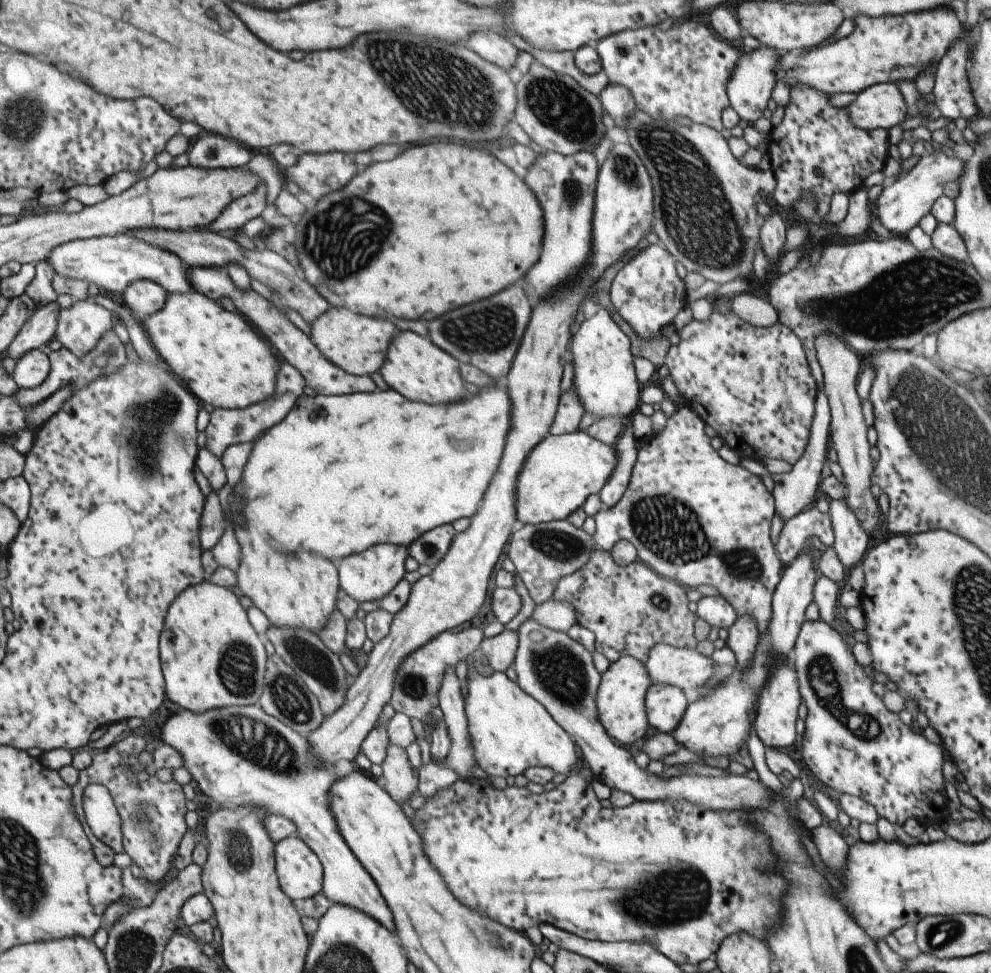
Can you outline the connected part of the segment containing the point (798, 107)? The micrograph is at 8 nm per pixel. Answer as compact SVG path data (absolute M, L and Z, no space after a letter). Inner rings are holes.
M795 83L790 88L787 105L781 122L771 128L767 134L767 159L770 170L774 174L775 187L771 196L781 208L789 208L803 191L812 192L817 201L816 217L824 219L830 209L830 198L834 192L849 194L862 186L863 180L872 172L882 169L885 159L888 157L887 131L883 129L871 129L864 131L848 121L847 107L835 107L829 103L829 96L814 88Z

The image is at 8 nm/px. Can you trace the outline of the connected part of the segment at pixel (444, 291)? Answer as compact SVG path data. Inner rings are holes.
M429 142L423 146L413 146L389 162L371 164L359 176L355 176L355 180L351 180L347 188L339 192L333 191L319 199L313 204L313 208L307 208L304 214L295 218L294 221L294 226L291 231L288 230L288 233L290 238L291 234L295 234L294 250L299 266L305 274L305 280L323 294L322 297L330 306L337 306L337 308L343 306L343 308L349 308L351 312L359 312L373 318L403 318L403 320L431 320L447 310L493 296L495 292L515 284L527 272L527 268L531 268L531 264L535 264L535 260L539 258L544 226L539 201L523 179L515 176L495 156L483 150L469 148L463 144L453 144L453 142ZM367 248L379 248L379 250L367 256Z

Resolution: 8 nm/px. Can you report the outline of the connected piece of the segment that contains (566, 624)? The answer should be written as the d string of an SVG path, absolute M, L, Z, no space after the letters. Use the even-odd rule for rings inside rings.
M549 599L540 605L535 605L532 615L527 619L533 619L548 629L556 629L566 632L575 624L575 611L570 602Z

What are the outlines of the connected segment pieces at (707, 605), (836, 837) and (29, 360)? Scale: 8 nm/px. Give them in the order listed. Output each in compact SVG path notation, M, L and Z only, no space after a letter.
M719 595L700 597L696 602L696 616L719 629L728 629L737 618L733 607Z
M825 820L821 825L806 830L806 832L815 844L819 858L825 866L831 866L831 868L844 867L848 845L839 833L835 832L831 826L826 825Z
M35 349L17 360L13 377L21 389L32 389L46 382L51 367L50 355Z

